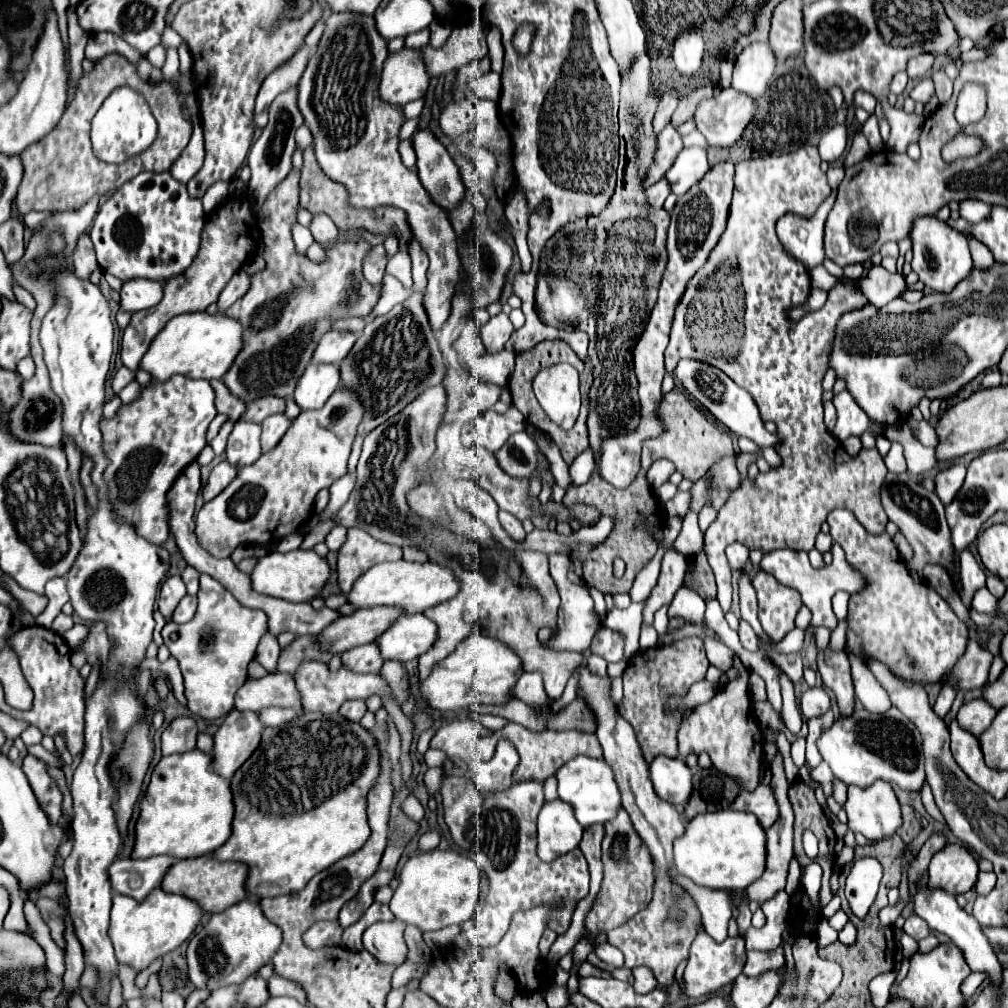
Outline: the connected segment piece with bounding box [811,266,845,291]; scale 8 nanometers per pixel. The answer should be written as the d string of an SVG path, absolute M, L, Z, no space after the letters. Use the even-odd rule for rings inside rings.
M817 266L815 270L811 270L811 286L813 288L823 288L823 290L829 291L844 280L845 278L835 278L823 266Z

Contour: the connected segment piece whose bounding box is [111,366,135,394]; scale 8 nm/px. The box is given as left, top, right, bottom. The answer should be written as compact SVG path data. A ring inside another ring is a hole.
M125 366L119 368L117 374L113 376L113 384L111 384L111 386L113 386L113 392L119 394L119 392L121 392L121 390L131 382L131 380L135 380L135 372L129 370L129 368L125 368Z

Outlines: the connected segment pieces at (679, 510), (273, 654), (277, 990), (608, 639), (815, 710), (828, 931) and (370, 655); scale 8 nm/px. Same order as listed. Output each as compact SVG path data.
M679 492L675 498L671 498L669 502L665 502L663 504L663 512L669 516L669 518L673 518L673 516L679 516L679 518L683 518L683 514L687 512L687 508L689 508L689 492Z
M265 634L265 638L261 638L259 648L257 648L257 662L263 664L267 668L267 672L277 672L277 658L279 658L279 644L277 638L273 634Z
M273 976L269 980L269 994L271 996L291 996L295 998L299 1004L307 1004L307 996L305 996L305 990L293 982L293 980L287 980L287 978L281 978L281 976Z
M599 626L589 650L591 654L605 658L607 662L621 662L623 660L623 634L607 626Z
M811 688L803 694L801 712L803 712L805 720L825 714L829 708L831 708L831 698L823 688Z
M821 918L819 928L817 928L817 944L819 944L819 948L823 948L823 946L835 941L837 941L837 930L829 926L827 918Z
M365 644L365 646L357 646L343 652L341 662L351 672L369 672L369 674L381 670L383 666L381 654L375 644Z

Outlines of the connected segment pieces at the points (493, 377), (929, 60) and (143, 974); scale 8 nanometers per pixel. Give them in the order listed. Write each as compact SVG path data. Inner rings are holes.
M501 350L497 354L479 356L469 366L469 372L477 374L477 378L483 378L485 382L505 386L509 382L509 376L511 376L513 368L515 368L515 354L509 352L509 350Z
M921 54L917 58L909 60L907 66L907 74L909 78L917 78L917 76L927 76L931 72L931 64L933 64L933 54Z
M158 958L157 960L152 962L152 965L148 966L146 969L139 972L137 974L136 981L135 981L136 986L139 989L144 989L149 980L149 977L152 974L159 972L159 970L161 969L161 964L162 964L162 959Z

